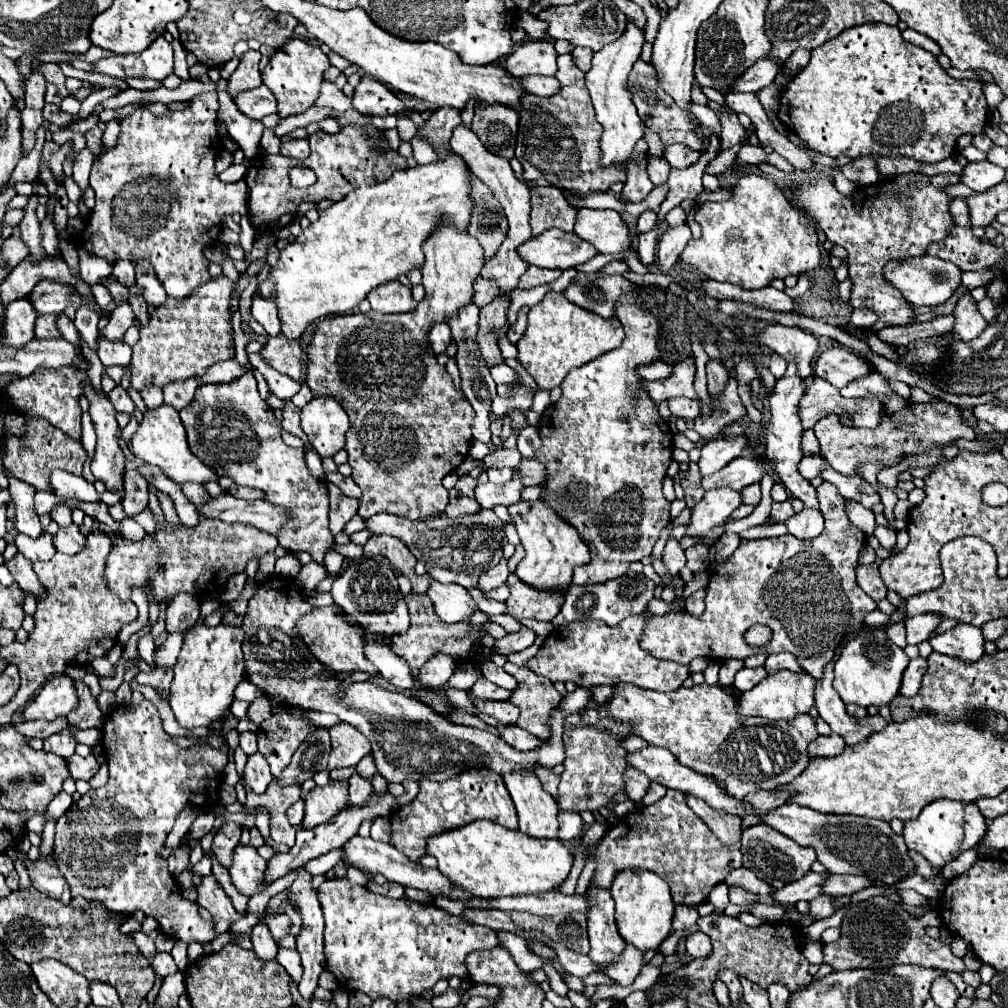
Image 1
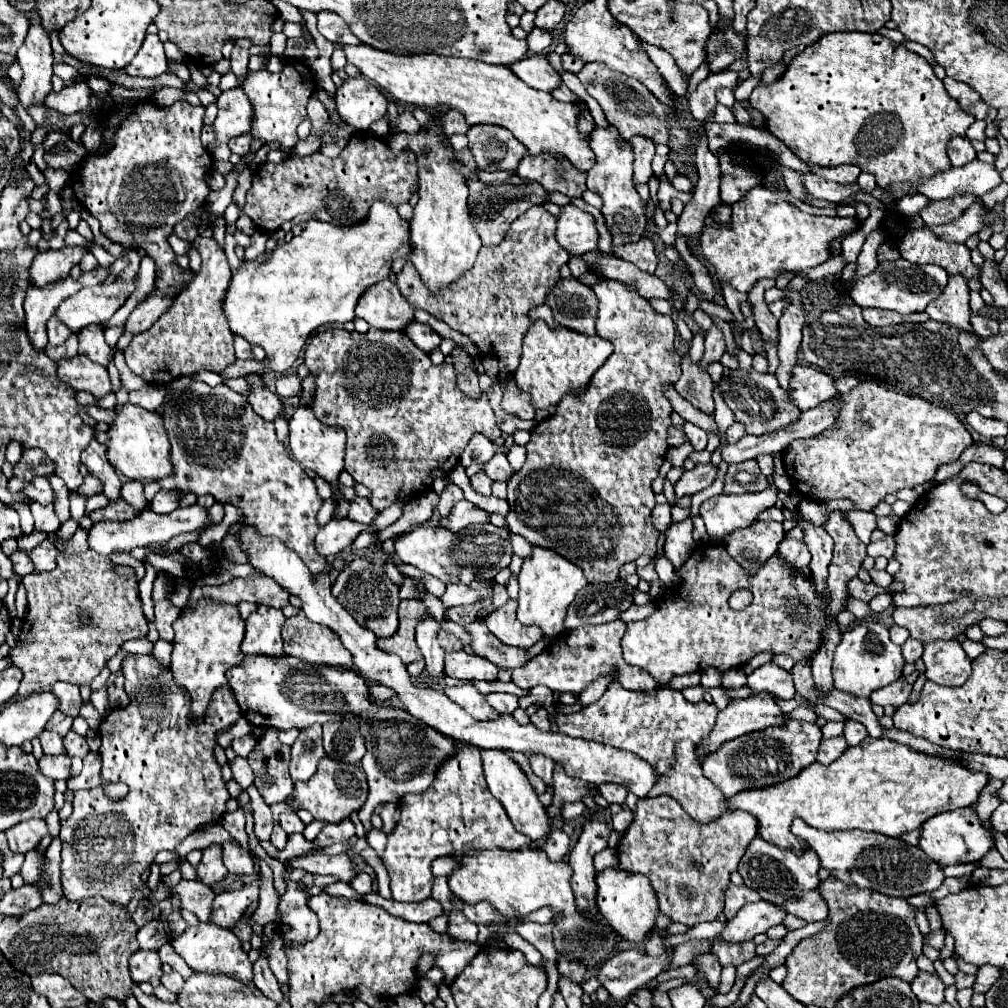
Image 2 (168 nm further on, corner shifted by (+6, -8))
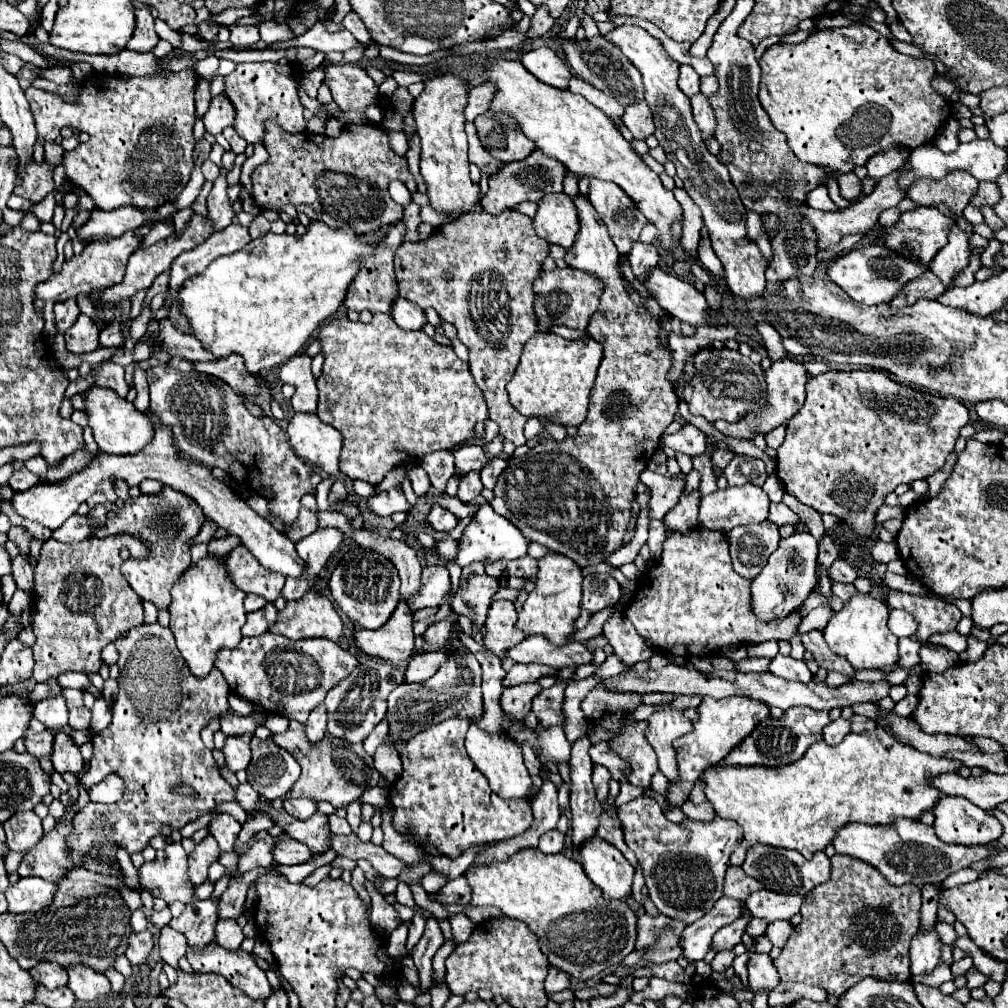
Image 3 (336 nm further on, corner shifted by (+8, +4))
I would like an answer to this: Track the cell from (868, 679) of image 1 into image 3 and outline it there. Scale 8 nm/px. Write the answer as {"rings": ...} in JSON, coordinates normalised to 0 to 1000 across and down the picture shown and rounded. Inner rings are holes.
{"rings":[[[849,589],[843,597],[837,599],[833,607],[829,607],[821,621],[817,623],[817,635],[825,647],[839,653],[847,665],[869,665],[889,659],[891,655],[891,633],[881,625],[881,607],[883,603],[865,593],[863,589]]]}

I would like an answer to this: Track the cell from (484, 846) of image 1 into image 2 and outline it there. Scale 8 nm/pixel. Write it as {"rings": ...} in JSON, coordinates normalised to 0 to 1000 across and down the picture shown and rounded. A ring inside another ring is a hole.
{"rings":[[[468,843],[456,851],[456,861],[444,871],[446,883],[462,897],[486,895],[498,909],[512,913],[526,905],[546,899],[550,905],[550,940],[554,948],[562,948],[579,956],[583,962],[593,960],[613,942],[615,929],[603,915],[591,915],[573,905],[571,889],[565,879],[567,861],[563,855],[546,855],[540,843]]]}

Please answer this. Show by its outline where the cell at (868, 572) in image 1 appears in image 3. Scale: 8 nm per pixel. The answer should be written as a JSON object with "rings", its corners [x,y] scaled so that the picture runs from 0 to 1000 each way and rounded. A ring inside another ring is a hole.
{"rings":[[[827,556],[827,560],[823,562],[823,573],[827,577],[839,577],[839,579],[845,579],[849,575],[851,567],[847,562],[843,562],[839,556]]]}

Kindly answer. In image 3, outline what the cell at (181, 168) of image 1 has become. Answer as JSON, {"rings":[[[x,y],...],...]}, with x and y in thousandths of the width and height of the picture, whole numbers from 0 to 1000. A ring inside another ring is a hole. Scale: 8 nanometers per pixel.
{"rings":[[[181,69],[171,73],[165,79],[155,75],[129,77],[129,75],[109,75],[93,73],[99,77],[85,77],[81,85],[81,93],[75,103],[63,101],[60,95],[38,89],[30,85],[26,89],[26,97],[32,107],[32,115],[52,113],[50,117],[58,117],[60,123],[67,123],[71,129],[85,129],[89,139],[79,143],[71,151],[63,151],[63,167],[73,185],[79,185],[99,208],[113,208],[121,202],[133,202],[135,206],[157,206],[165,200],[173,200],[175,194],[183,188],[188,179],[188,171],[192,167],[192,87],[194,73],[190,69]]]}

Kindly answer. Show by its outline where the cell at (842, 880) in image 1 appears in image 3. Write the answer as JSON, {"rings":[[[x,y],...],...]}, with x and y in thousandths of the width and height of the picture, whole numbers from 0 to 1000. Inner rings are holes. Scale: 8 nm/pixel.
{"rings":[[[752,883],[742,889],[740,899],[746,909],[760,913],[762,917],[768,913],[784,913],[794,905],[800,889],[792,887],[772,887],[766,883]]]}

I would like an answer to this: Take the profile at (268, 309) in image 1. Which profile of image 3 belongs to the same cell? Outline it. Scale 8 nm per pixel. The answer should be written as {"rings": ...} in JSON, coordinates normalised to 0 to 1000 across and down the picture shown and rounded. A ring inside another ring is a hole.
{"rings":[[[167,315],[159,317],[159,333],[155,335],[153,343],[157,347],[165,347],[169,353],[181,353],[190,359],[214,357],[214,353],[208,347],[204,347],[194,333],[173,327],[173,323],[169,321]]]}

